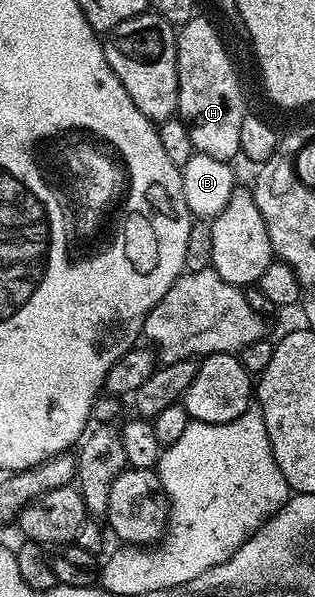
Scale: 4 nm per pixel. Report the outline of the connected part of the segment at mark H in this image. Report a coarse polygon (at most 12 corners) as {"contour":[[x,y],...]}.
{"contour":[[207,19],[177,31],[178,118],[196,152],[239,155],[243,91]]}

